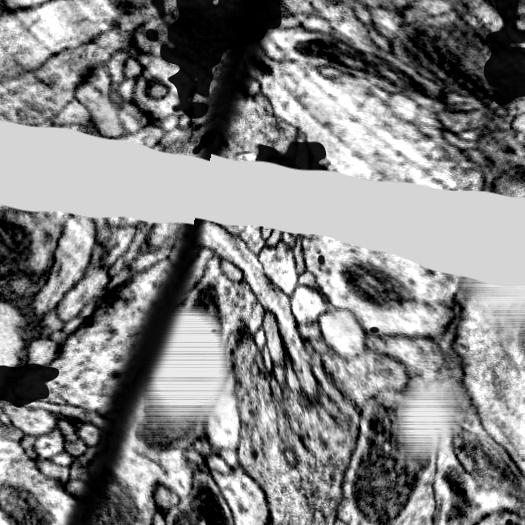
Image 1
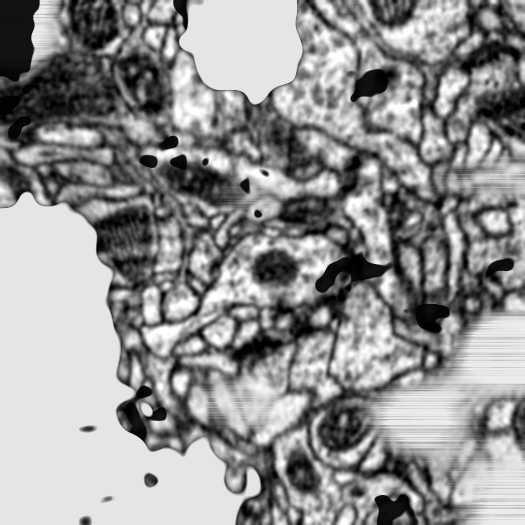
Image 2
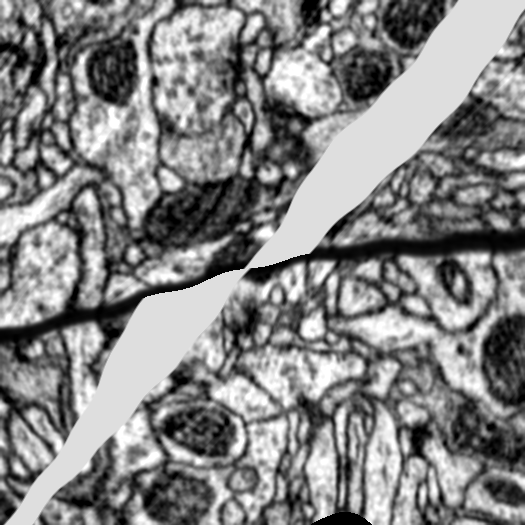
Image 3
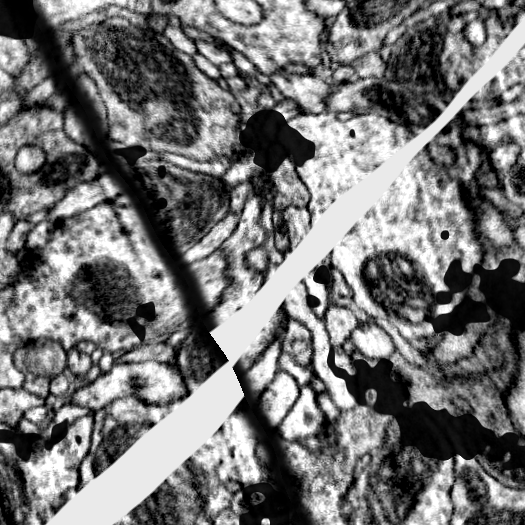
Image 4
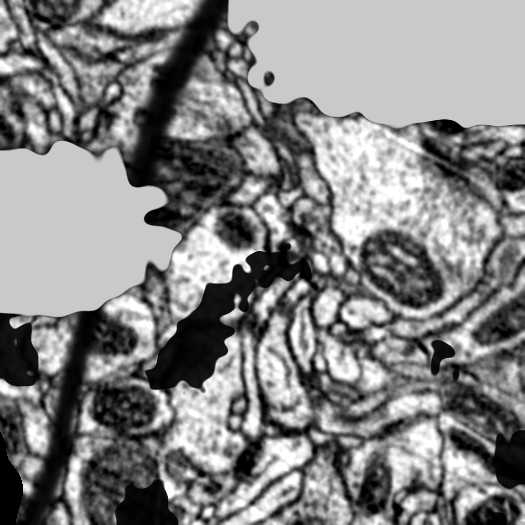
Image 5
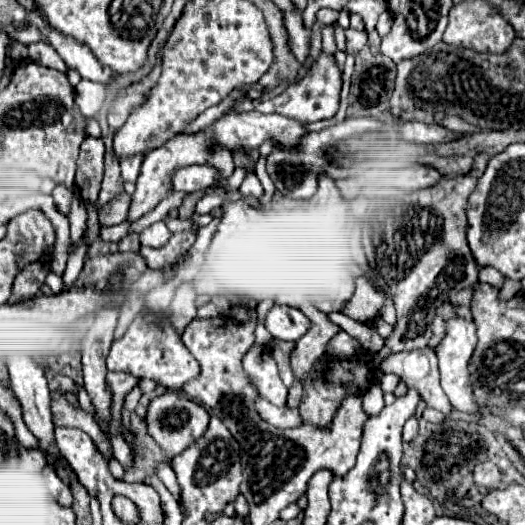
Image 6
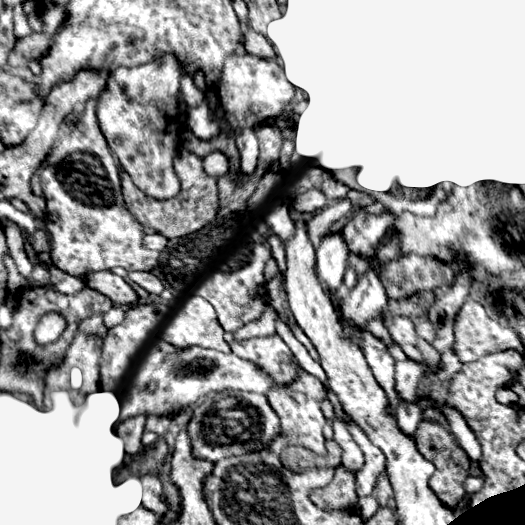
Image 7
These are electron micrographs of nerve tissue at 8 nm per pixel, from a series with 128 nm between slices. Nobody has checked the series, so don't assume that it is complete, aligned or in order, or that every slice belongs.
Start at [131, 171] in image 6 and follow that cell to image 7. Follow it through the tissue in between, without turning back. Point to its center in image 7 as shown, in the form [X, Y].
[148, 281]

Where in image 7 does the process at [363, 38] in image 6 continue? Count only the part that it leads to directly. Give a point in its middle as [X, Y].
[258, 44]

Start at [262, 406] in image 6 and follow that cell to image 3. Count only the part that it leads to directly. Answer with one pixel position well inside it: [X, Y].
[242, 395]

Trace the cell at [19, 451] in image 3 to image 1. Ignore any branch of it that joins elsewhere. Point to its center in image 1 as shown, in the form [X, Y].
[34, 422]

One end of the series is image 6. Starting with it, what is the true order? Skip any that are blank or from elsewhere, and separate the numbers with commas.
6, 2, 3, 7, 5, 4, 1

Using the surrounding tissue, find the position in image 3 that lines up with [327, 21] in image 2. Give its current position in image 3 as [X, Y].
[172, 15]

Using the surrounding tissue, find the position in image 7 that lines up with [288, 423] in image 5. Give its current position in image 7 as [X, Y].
[370, 389]

